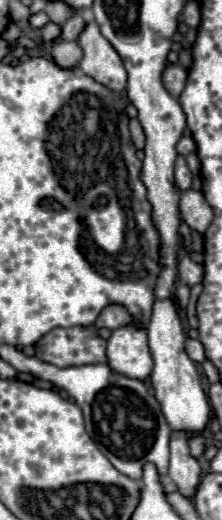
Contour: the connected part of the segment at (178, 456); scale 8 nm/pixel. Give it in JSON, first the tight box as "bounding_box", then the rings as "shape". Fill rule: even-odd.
{"bounding_box":[170,432,200,498],"shape":[[[174,432],[170,442],[170,480],[178,486],[178,492],[192,498],[200,482],[200,466],[188,452],[188,436],[184,432]]]}

